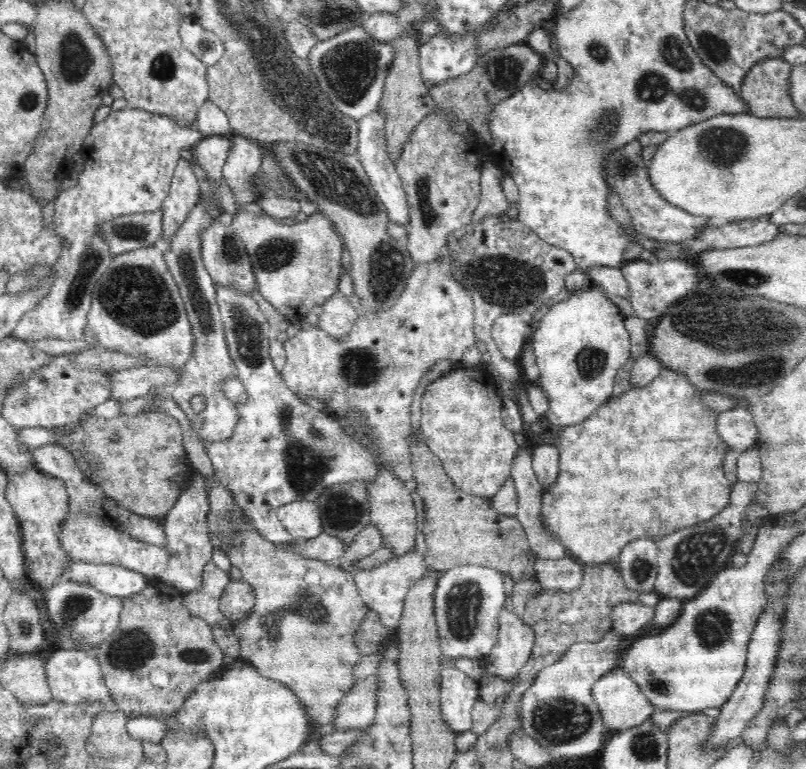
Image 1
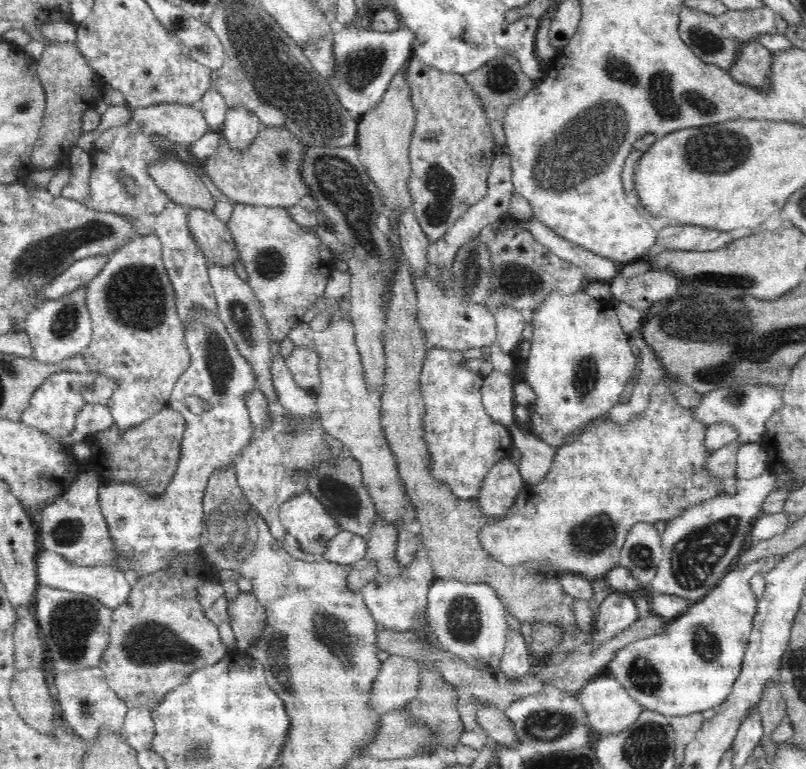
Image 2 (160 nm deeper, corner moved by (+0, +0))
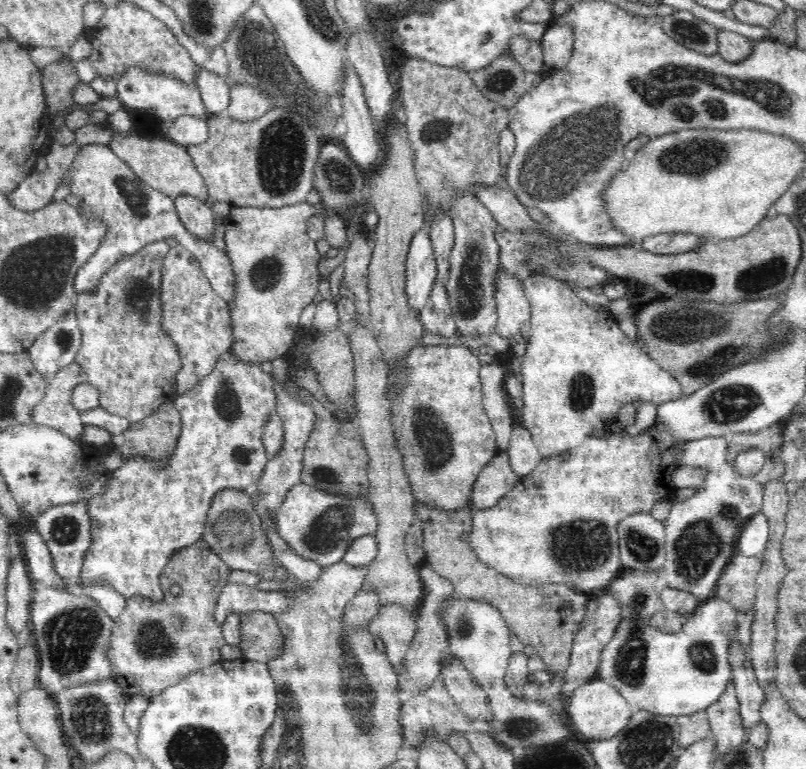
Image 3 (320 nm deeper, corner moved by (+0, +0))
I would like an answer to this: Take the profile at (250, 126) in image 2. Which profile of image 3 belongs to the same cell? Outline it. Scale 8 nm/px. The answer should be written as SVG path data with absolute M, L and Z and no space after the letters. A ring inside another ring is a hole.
M233 83L230 91L230 104L227 116L232 120L251 121L264 116L274 99L252 85Z

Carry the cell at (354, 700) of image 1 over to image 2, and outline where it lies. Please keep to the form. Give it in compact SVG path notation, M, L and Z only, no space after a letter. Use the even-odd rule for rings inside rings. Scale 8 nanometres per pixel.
M390 655L383 662L371 691L371 708L383 715L403 709L418 695L420 664L412 658Z

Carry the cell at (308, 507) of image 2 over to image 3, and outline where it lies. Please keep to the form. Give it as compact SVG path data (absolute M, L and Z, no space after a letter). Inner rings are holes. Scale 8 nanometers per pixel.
M300 483L291 488L284 498L280 508L278 508L276 518L276 529L280 538L288 543L294 552L305 558L318 563L322 568L328 568L332 564L342 562L348 546L356 540L364 536L364 534L374 535L378 530L378 517L374 513L372 501L366 496L347 496L341 494L330 494L320 488L312 485Z

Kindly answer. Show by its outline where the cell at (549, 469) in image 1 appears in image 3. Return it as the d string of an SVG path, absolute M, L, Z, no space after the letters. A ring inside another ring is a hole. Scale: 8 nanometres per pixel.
M522 424L512 428L512 438L506 451L511 469L520 477L530 474L542 460L530 432Z

